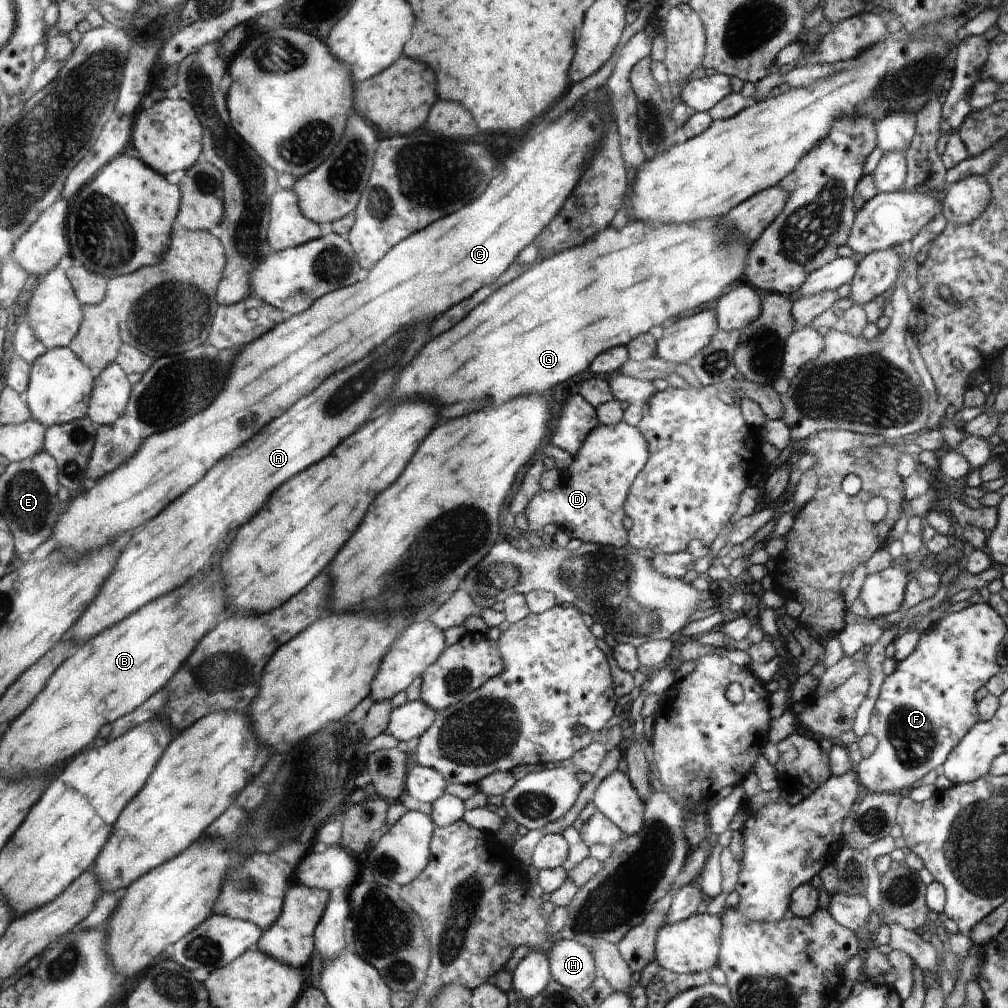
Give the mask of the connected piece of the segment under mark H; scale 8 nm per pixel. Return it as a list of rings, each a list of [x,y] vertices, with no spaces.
[[[562,938],[546,949],[552,979],[575,992],[584,992],[599,978],[595,956],[586,946]]]

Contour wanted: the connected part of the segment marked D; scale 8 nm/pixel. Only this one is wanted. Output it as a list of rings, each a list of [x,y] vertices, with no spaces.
[[[625,421],[616,425],[600,425],[587,437],[578,455],[573,458],[572,465],[566,471],[568,478],[563,471],[560,486],[555,492],[540,490],[536,495],[536,500],[532,500],[528,505],[528,512],[525,511],[523,514],[528,518],[530,530],[540,530],[546,524],[556,522],[558,528],[562,529],[570,539],[577,539],[582,543],[626,546],[626,528],[622,524],[622,518],[626,514],[624,509],[626,496],[649,459],[650,450],[647,440],[637,427],[628,425]]]

